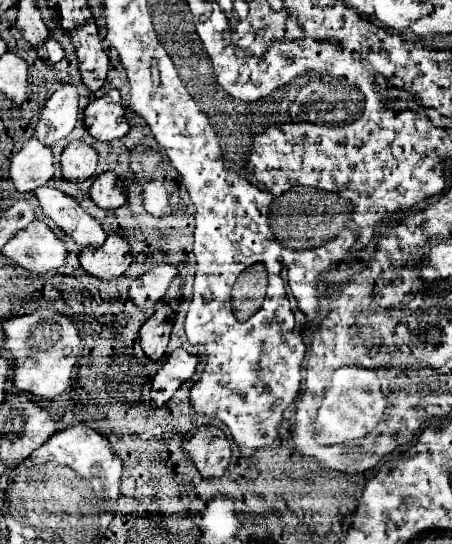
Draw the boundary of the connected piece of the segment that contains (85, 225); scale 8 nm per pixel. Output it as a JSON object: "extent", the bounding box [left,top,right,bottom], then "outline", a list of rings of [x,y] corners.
{"extent":[33,186,107,248],"outline":[[[51,186],[37,188],[33,194],[43,214],[51,218],[57,224],[57,228],[63,230],[65,236],[71,238],[77,246],[99,248],[105,242],[107,234],[103,232],[97,218],[91,218],[89,214],[85,214],[75,198]]]}

